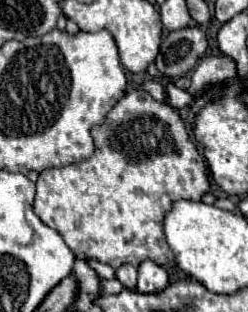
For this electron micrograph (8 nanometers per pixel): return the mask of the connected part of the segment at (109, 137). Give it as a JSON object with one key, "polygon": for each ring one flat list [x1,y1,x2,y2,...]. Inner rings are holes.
{"polygon":[[130,90,106,116,106,122,92,130,96,152,86,162,66,168,52,168,40,172,36,182,34,212,38,218,56,228,76,258,96,258,118,268,120,264,138,266,150,258,160,266,174,260,172,250,164,238,164,214,172,210,172,202,192,200,200,202,210,190,210,178,204,156,190,138,180,114,168,102,156,102,146,90]]}

